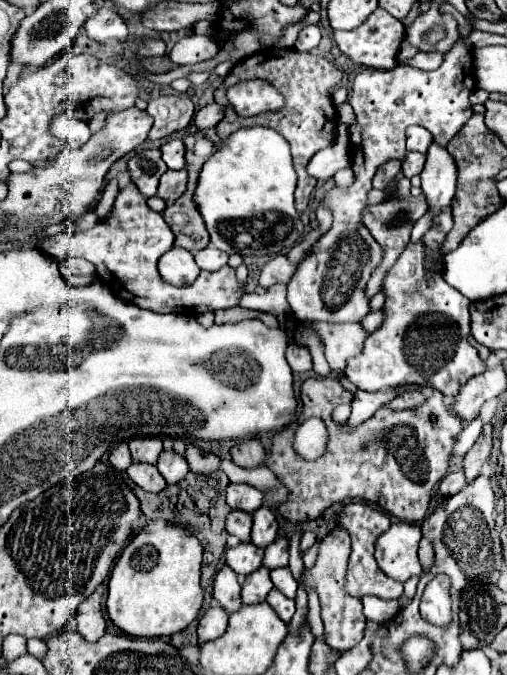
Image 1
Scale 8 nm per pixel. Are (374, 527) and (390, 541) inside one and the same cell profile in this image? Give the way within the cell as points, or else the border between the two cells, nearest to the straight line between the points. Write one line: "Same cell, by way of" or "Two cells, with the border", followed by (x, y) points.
Two cells, with the border (393, 520), (390, 528), (385, 533), (382, 533), (376, 541), (375, 558), (380, 569), (388, 577), (403, 584)

